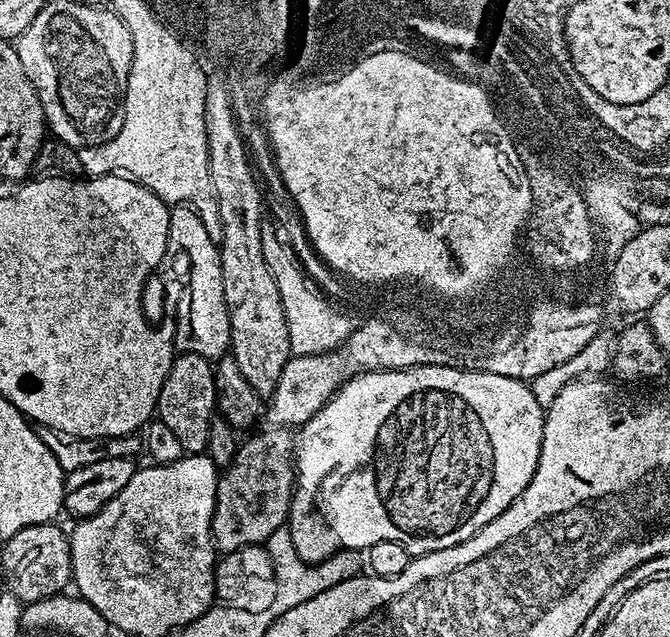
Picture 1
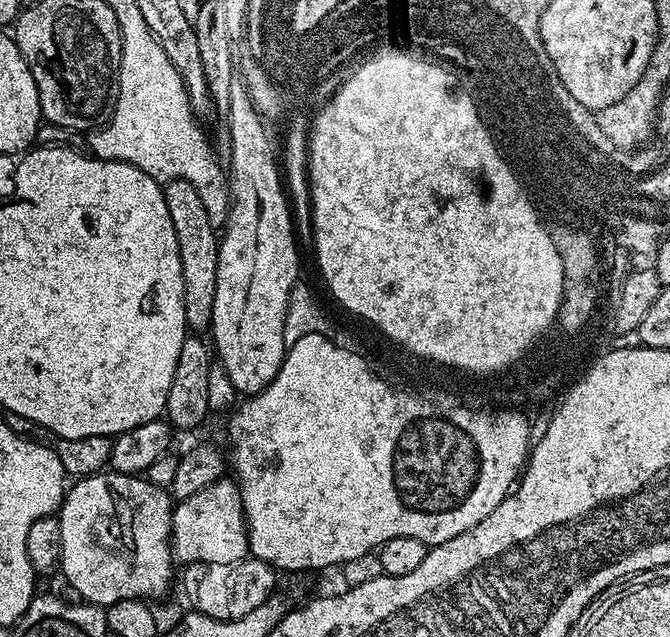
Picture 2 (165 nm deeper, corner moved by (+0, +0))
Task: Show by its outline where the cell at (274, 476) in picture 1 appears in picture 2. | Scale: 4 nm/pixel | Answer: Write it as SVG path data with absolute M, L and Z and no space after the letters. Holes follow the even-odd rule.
M221 478L214 481L206 490L190 494L190 498L179 501L172 509L172 550L177 561L187 566L192 563L234 564L249 555L248 523L244 517L244 507L240 490L232 478Z

